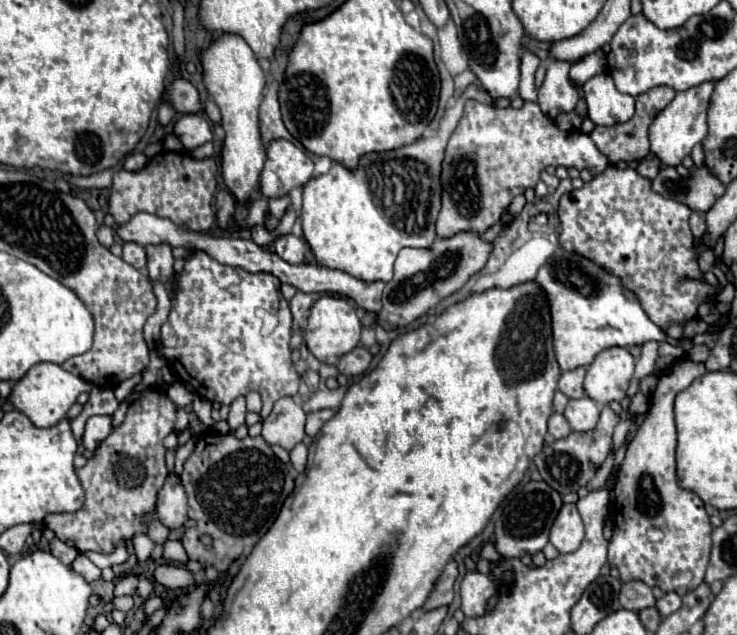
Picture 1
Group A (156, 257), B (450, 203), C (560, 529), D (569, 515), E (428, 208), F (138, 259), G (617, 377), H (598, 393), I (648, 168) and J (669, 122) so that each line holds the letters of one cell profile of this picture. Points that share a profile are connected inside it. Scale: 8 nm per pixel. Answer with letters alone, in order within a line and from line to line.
A
B
C D
E
F
G H
I
J

